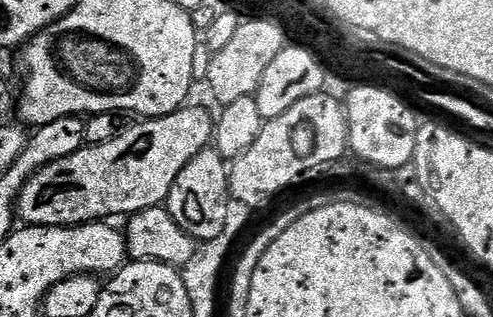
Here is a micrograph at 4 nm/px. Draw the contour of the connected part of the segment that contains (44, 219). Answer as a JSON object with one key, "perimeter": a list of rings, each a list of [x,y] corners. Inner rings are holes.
{"perimeter":[[[183,105],[159,119],[142,119],[127,131],[119,130],[108,141],[84,145],[76,153],[40,168],[18,194],[17,218],[31,227],[78,227],[81,223],[113,220],[113,215],[129,217],[144,209],[163,206],[172,185],[176,185],[176,177],[180,177],[180,169],[196,153],[211,146],[214,138],[215,116],[202,107],[190,106]]]}

